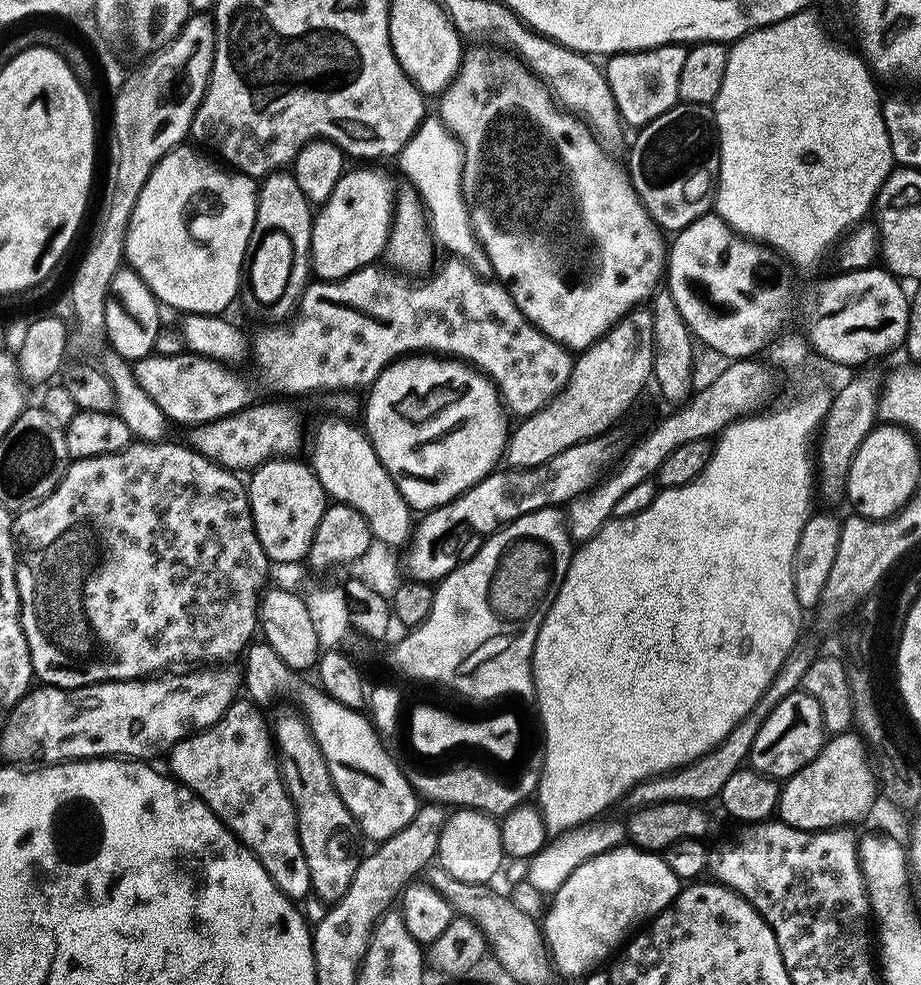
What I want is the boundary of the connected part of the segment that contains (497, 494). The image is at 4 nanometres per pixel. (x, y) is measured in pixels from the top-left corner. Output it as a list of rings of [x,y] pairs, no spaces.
[[[610,438],[587,440],[585,444],[579,444],[558,454],[558,458],[534,470],[525,472],[497,470],[478,486],[471,488],[466,495],[459,496],[454,502],[427,513],[421,519],[424,521],[421,524],[419,521],[415,525],[411,541],[406,548],[407,575],[409,572],[412,575],[409,577],[418,584],[439,585],[441,580],[446,579],[454,569],[460,567],[466,556],[464,543],[471,536],[480,536],[479,538],[493,536],[501,528],[513,524],[526,514],[553,506],[567,506],[585,492],[592,491],[601,477],[622,456],[619,442],[608,439]]]

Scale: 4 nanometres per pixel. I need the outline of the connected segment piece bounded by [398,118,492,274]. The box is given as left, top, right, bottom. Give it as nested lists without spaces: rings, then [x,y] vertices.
[[[439,118],[425,119],[411,142],[398,157],[400,168],[411,187],[420,197],[427,219],[430,221],[432,238],[441,249],[453,257],[465,260],[481,274],[492,272],[492,263],[481,247],[480,240],[472,229],[472,217],[468,202],[464,199],[464,148],[451,130]]]

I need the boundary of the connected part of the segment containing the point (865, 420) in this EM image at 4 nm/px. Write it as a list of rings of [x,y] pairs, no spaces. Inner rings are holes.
[[[861,371],[840,393],[835,393],[832,409],[824,419],[818,436],[818,492],[828,500],[845,499],[848,490],[850,466],[868,435],[878,426],[882,376],[876,372]]]

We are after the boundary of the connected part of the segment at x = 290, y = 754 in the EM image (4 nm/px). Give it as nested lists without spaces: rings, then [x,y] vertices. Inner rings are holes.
[[[293,712],[278,717],[276,724],[274,720],[274,743],[280,762],[280,775],[284,777],[284,785],[296,807],[300,841],[310,866],[315,899],[325,900],[325,905],[331,906],[346,898],[346,890],[350,890],[354,874],[358,874],[361,862],[361,857],[356,856],[358,825],[346,802],[342,802],[336,792],[326,758],[309,730],[307,720]]]

